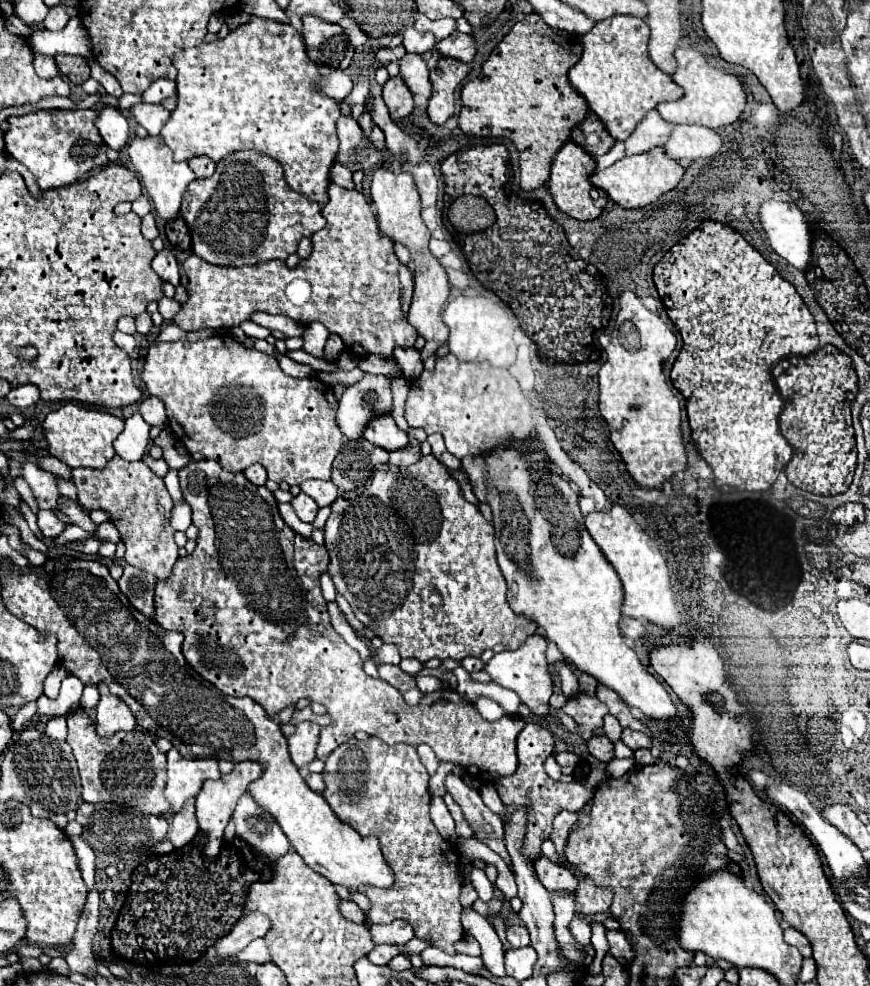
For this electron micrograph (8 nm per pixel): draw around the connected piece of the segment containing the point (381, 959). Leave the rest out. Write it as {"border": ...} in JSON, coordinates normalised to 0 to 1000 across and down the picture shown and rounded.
{"border":[[[432,958],[423,973],[428,973],[432,979],[446,979],[455,969],[460,969],[462,962],[455,958]]]}

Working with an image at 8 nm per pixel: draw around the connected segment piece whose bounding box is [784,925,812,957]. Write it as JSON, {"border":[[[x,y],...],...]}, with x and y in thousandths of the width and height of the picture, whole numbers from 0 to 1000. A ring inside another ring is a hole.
{"border":[[[901,938],[901,954],[906,958],[917,960],[917,965],[922,967],[922,971],[933,971],[933,962],[931,962],[931,954],[915,942],[910,942],[908,938]]]}

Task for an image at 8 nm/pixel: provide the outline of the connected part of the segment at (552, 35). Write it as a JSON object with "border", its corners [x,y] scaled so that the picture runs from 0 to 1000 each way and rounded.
{"border":[[[609,13],[570,46],[552,78],[531,88],[529,131],[538,137],[570,137],[589,143],[598,153],[598,190],[602,194],[623,190],[630,184],[639,155],[655,141],[657,131],[676,117],[674,100],[653,82],[653,72],[667,62],[667,56],[667,35],[634,29],[618,13]]]}

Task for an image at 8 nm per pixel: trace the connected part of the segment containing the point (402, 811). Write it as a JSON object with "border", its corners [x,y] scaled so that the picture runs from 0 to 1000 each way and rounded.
{"border":[[[434,747],[421,752],[402,749],[379,764],[370,786],[375,792],[372,810],[377,816],[395,835],[418,849],[432,847],[453,883],[453,900],[418,900],[418,906],[428,914],[423,932],[428,936],[464,932],[476,940],[478,950],[490,950],[499,960],[522,969],[522,956],[533,948],[529,936],[531,918],[526,914],[533,894],[529,883],[529,861],[503,847],[492,827],[494,786],[478,758],[469,754],[444,756]]]}

